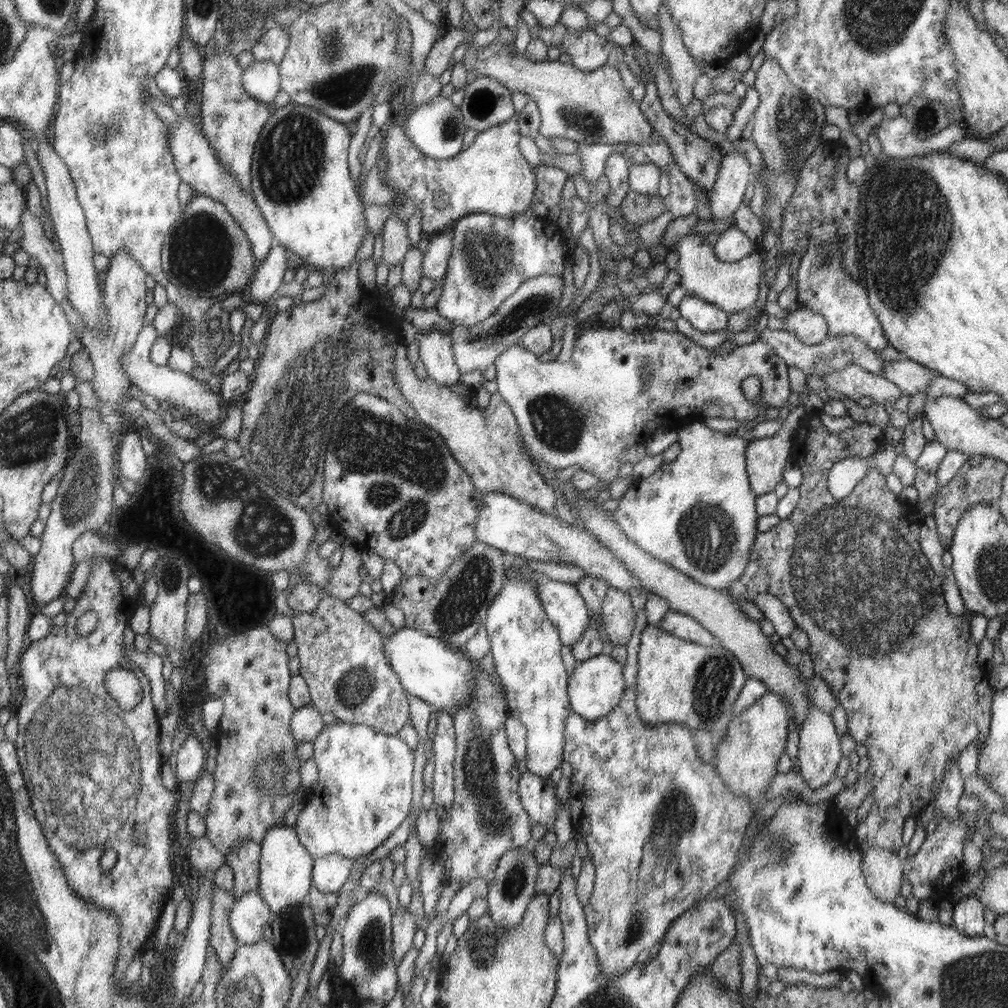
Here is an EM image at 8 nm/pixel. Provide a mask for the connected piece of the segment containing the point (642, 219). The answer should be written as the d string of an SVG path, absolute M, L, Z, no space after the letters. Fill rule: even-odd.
M629 189L619 206L619 211L628 223L640 226L666 212L666 201L660 195L640 194Z

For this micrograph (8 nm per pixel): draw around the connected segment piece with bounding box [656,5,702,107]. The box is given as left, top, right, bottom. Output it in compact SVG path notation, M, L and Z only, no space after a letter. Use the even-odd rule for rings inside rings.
M662 5L657 12L658 31L662 35L662 54L669 65L669 71L676 85L678 102L686 106L694 100L693 88L696 78L702 74L702 69L694 63L694 57L683 43L681 30L678 28L668 6Z

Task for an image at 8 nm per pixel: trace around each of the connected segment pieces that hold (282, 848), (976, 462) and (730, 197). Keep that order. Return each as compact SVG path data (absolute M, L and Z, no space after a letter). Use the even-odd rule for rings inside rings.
M276 826L266 834L261 844L259 859L260 887L257 892L264 898L274 916L290 906L307 902L306 894L313 882L312 862L314 858L301 843L295 828Z
M974 456L968 457L968 461L960 468L960 471L954 475L954 478L939 489L934 496L935 508L933 510L936 528L940 533L940 541L945 550L953 544L954 531L960 521L962 514L970 509L972 505L984 503L990 505L996 502L1002 494L1002 479L1006 475L1007 464L998 458L991 456Z
M732 150L722 154L722 162L709 198L715 220L733 217L744 200L744 190L748 188L752 172L742 153L744 151Z

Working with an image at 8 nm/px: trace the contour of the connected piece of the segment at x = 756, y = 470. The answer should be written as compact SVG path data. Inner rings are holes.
M800 405L791 407L786 419L782 421L782 427L774 436L750 441L749 449L746 450L746 467L749 470L749 482L757 496L761 495L760 492L773 492L774 488L778 486L778 482L782 480L786 458L791 456L790 448L792 448L794 434L796 434L796 430L802 430L806 414L806 409Z

